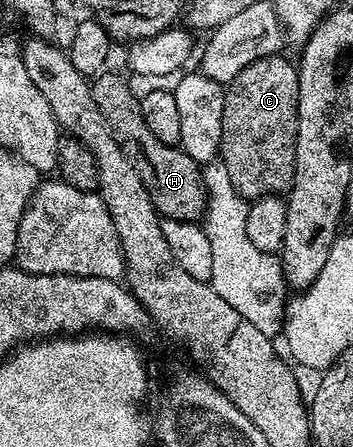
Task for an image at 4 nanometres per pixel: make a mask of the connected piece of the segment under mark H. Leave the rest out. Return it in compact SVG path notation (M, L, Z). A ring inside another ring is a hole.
M105 70L91 81L94 102L98 102L98 110L102 110L102 118L106 118L106 126L110 126L110 134L114 134L114 142L122 146L122 154L130 158L130 166L138 170L138 178L146 186L152 199L152 205L161 217L170 220L199 221L208 207L208 194L204 190L204 173L201 165L190 158L184 149L166 142L158 142L150 130L146 130L146 118L142 118L140 98L131 93L127 75L119 76L113 70Z

